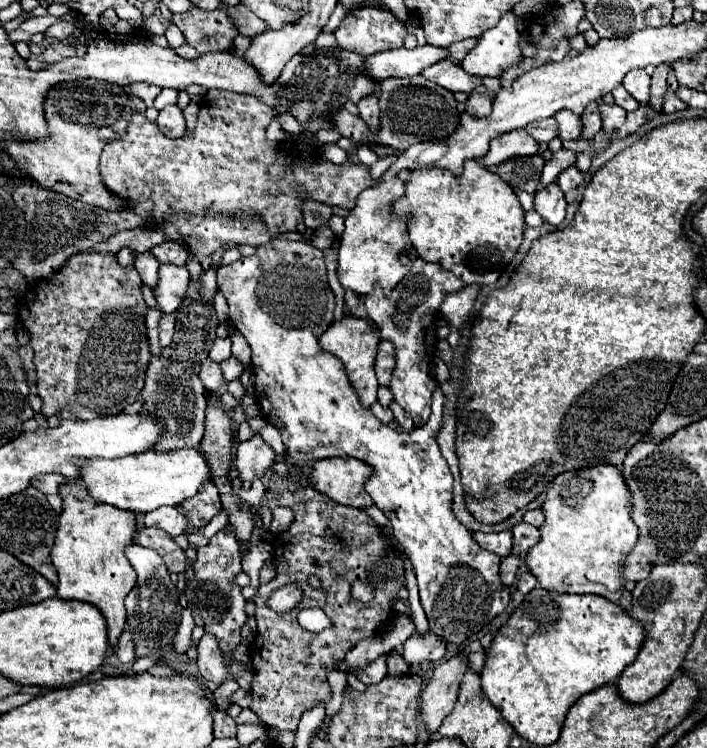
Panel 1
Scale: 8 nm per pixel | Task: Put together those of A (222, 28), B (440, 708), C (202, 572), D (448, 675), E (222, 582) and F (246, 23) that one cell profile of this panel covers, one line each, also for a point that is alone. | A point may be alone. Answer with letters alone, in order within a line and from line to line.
A
B D
C E
F

